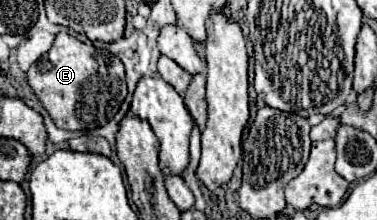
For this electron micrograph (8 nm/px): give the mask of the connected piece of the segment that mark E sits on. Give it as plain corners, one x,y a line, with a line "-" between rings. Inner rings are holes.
59,32
53,48
29,68
27,80
57,128
91,132
107,124
105,108
111,98
109,78
105,72
105,62
99,58
99,52
91,42
83,42
69,32

